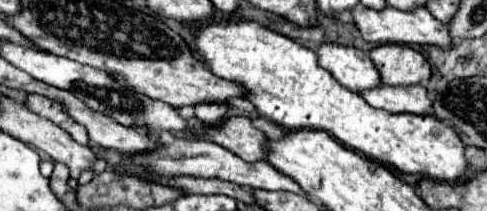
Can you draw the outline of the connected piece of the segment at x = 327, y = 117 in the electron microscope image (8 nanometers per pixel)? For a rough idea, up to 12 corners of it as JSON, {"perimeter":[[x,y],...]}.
{"perimeter":[[258,22],[196,30],[212,74],[262,116],[324,130],[402,174],[456,182],[462,140],[436,116],[344,90]]}

